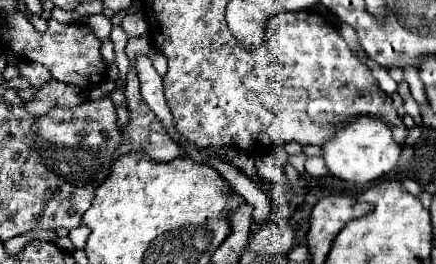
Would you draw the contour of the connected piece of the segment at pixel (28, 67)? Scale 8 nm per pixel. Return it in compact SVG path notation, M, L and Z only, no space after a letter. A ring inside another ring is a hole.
M18 62L18 70L22 78L26 78L32 86L40 88L52 80L52 74L42 66L42 64L32 64L32 62Z

